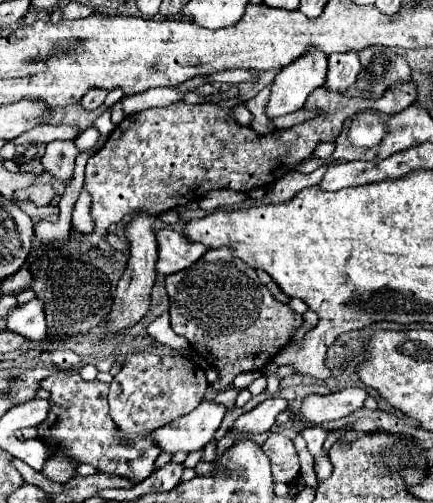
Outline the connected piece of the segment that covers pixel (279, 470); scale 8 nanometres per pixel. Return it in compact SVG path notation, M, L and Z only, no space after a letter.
M269 433L263 443L263 451L271 459L273 479L281 483L293 483L299 475L299 455L293 441L281 433Z

